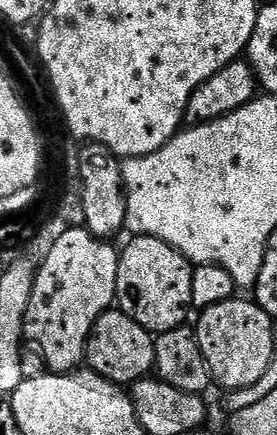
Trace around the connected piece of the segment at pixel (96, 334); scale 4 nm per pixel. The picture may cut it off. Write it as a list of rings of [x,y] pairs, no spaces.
[[[120,309],[105,311],[99,321],[95,321],[85,346],[85,363],[92,374],[103,376],[107,383],[132,385],[154,370],[154,361],[154,336],[147,329],[143,329],[139,321],[131,321],[131,317],[127,317],[127,313]]]

